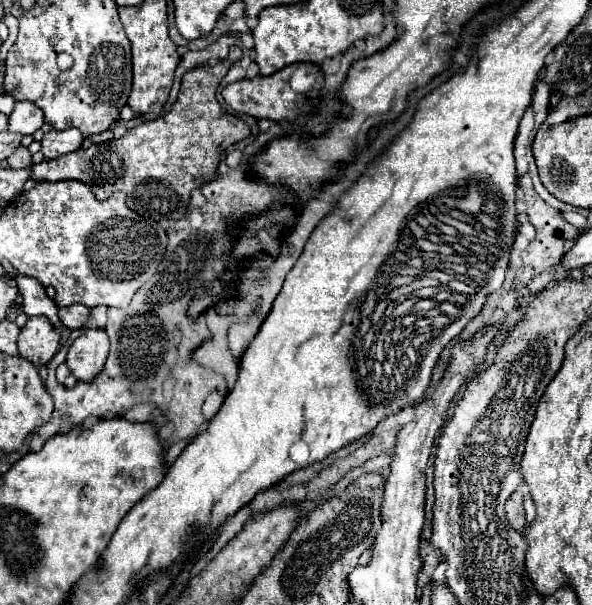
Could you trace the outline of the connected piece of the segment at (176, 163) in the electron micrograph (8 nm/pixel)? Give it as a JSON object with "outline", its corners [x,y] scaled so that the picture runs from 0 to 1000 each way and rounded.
{"outline":[[[395,76],[385,96],[372,99],[365,109],[334,109],[314,119],[301,165],[287,185],[264,198],[233,205],[199,231],[159,238],[149,248],[128,248],[95,264],[71,264],[54,274],[51,298],[95,301],[122,294],[155,307],[169,331],[179,331],[196,314],[209,317],[216,324],[216,344],[230,347],[243,360],[257,360],[264,367],[311,360],[324,314],[365,298],[375,251],[422,225],[422,212],[399,192],[385,188],[365,165],[372,132],[405,96],[409,83]]]}

